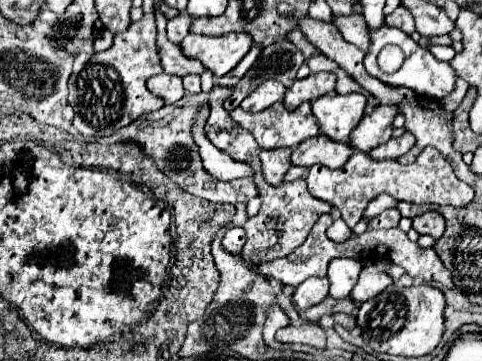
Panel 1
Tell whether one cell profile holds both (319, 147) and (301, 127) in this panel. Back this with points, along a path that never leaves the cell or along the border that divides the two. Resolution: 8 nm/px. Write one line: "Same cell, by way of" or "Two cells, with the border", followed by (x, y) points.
Two cells, with the border (292, 149), (292, 147), (298, 146), (299, 144), (301, 144), (301, 142), (304, 142), (309, 138), (314, 138), (315, 136), (318, 136), (320, 133)

